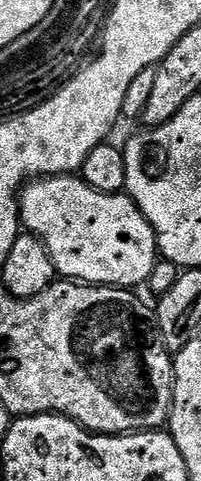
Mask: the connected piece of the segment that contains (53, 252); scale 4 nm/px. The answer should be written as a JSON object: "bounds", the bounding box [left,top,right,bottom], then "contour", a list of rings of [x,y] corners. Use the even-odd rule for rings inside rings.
{"bounds":[20,174,158,289],"contour":[[[75,174],[50,175],[33,179],[20,192],[20,222],[25,232],[44,242],[44,248],[56,266],[57,276],[105,287],[136,289],[147,284],[158,262],[156,230],[127,194],[107,195],[96,191]]]}

